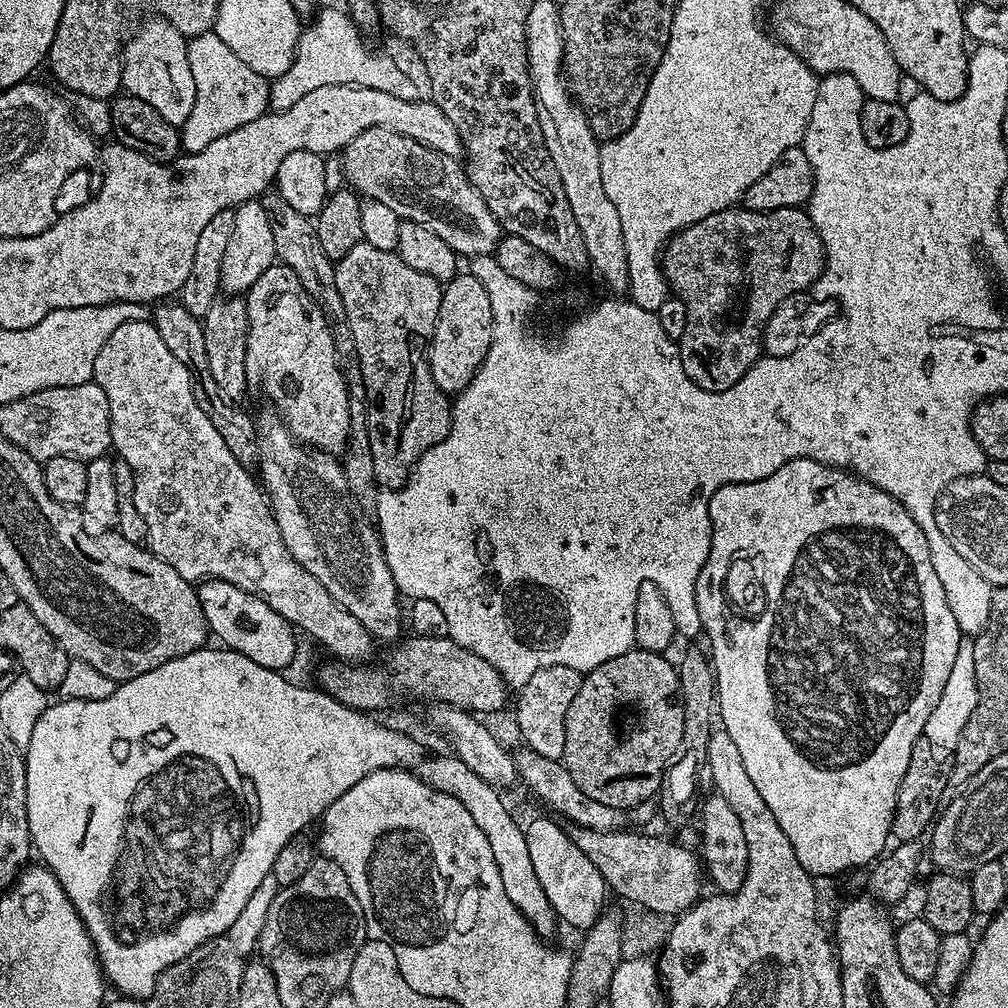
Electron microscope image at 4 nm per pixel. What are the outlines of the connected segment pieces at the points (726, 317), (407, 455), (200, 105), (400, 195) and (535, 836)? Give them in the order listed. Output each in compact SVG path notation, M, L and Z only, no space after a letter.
M733 206L721 212L710 214L710 218L702 218L702 222L694 222L676 233L663 250L662 267L664 269L664 279L668 281L671 295L680 300L682 306L686 306L686 330L678 342L682 370L702 390L721 392L739 382L749 372L753 364L760 359L764 347L766 322L770 322L770 314L774 314L776 307L786 297L792 296L795 292L811 289L812 285L816 283L820 273L824 271L824 243L820 237L820 232L803 207L779 208L773 212L752 212L743 206Z
M363 242L335 261L334 267L338 294L342 294L342 306L346 306L346 322L350 326L360 381L368 389L368 433L370 454L374 454L374 478L381 489L402 488L422 454L438 446L452 425L453 401L449 393L434 382L426 355L426 342L431 341L434 334L444 289L441 281L430 278L430 274L406 266L396 251L378 250L378 246Z
M215 30L203 32L188 40L188 57L190 58L190 74L194 74L194 110L190 110L190 118L180 128L180 147L185 153L200 152L210 146L210 142L222 138L222 134L230 134L230 130L238 130L236 124L236 98L232 84L228 86L228 64L236 64L238 54L218 38Z
M371 128L358 134L358 138L342 149L342 157L344 179L361 197L386 202L386 206L390 206L390 210L394 210L401 220L413 220L426 225L438 234L438 238L442 238L442 242L446 242L446 246L453 248L457 257L491 256L500 245L500 223L494 214L490 214L482 194L478 194L476 187L468 181L467 171L457 157L442 154L414 138L399 136L389 128Z
M532 820L526 824L524 833L534 874L538 874L538 882L542 890L546 890L546 898L550 898L550 906L556 911L557 917L572 928L591 928L606 908L606 885L594 862L590 862L590 858L586 858L586 854L582 854L569 838L567 831L563 827L560 829L552 820Z

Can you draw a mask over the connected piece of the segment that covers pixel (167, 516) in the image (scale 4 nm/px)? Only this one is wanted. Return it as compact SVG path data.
M151 319L122 322L122 326L118 326L118 330L114 330L110 334L110 338L106 338L102 350L98 350L98 358L94 358L92 380L98 386L102 386L102 390L106 390L106 402L110 402L112 448L128 463L129 470L136 472L136 477L131 477L130 480L134 490L134 506L138 506L138 514L142 514L142 522L146 522L146 534L148 535L146 544L147 547L151 548L153 554L165 560L170 566L174 566L174 570L178 570L178 574L182 574L182 578L187 580L193 582L225 580L250 594L262 597L271 608L278 610L278 614L282 614L282 618L288 620L293 629L299 630L301 633L304 631L306 635L313 636L318 643L325 644L336 655L333 657L337 661L367 661L367 656L372 652L374 637L368 633L366 626L362 626L362 622L358 622L358 618L354 618L354 614L350 614L350 610L338 606L338 602L334 602L334 598L330 598L326 586L322 586L322 582L318 582L318 578L314 578L314 574L310 574L302 566L298 566L298 562L294 562L290 550L286 550L286 542L282 542L278 522L274 518L272 505L268 503L268 497L263 487L258 483L257 477L253 473L252 477L248 473L251 471L245 465L240 464L238 458L234 458L234 454L230 454L226 442L222 442L222 434L218 434L218 430L214 430L213 424L210 423L210 418L206 418L206 414L202 414L197 400L194 399L192 372L188 369L187 364L178 362L178 358L174 358L174 354L170 354L166 342L162 342L162 334L158 334L158 330L152 325Z

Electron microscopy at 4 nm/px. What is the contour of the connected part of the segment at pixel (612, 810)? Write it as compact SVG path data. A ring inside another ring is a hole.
M526 746L521 747L521 752L517 751L514 757L519 783L521 785L524 783L542 803L549 804L554 811L564 815L571 825L603 832L615 832L625 827L625 813L614 806L594 802L594 798L582 794L581 788L575 784L574 778L570 778L570 770L566 770L563 762L554 758L542 758L542 754L534 754L534 750Z

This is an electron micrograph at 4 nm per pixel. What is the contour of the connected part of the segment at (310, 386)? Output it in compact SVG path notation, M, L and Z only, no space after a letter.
M279 262L248 288L246 299L246 362L249 373L260 379L265 398L276 407L275 415L308 447L319 452L343 453L352 429L348 382L324 311L306 294L298 274Z

